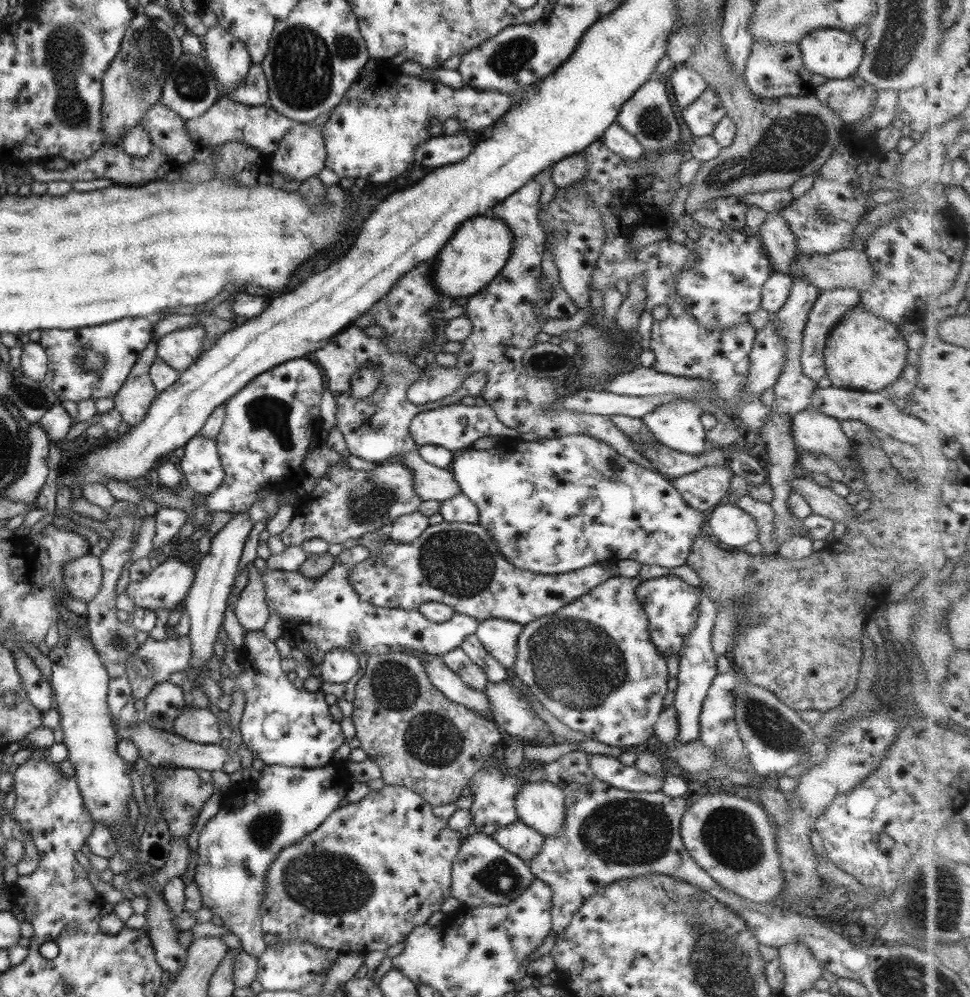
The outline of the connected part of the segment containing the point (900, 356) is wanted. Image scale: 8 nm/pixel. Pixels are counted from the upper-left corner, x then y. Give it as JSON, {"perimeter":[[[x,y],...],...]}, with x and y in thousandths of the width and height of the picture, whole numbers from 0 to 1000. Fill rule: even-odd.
{"perimeter":[[[886,305],[867,316],[863,327],[853,336],[849,368],[857,386],[863,389],[902,393],[919,385],[941,356],[938,342],[915,321],[893,312]]]}

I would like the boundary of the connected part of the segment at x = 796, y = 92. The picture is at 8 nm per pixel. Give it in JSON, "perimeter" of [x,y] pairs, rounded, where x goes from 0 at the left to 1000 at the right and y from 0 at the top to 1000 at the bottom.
{"perimeter":[[[776,42],[766,72],[769,88],[784,99],[800,99],[808,96],[831,97],[839,94],[836,73],[828,67],[823,44],[793,44]]]}

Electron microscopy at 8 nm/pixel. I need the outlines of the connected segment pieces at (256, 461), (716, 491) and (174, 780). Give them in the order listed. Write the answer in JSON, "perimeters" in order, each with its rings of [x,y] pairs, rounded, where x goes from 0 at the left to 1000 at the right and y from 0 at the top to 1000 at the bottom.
{"perimeters":[[[[308,359],[294,362],[292,365],[287,365],[281,369],[276,369],[273,373],[262,377],[246,393],[237,397],[232,404],[230,404],[231,420],[228,424],[227,432],[224,437],[221,437],[223,445],[223,452],[228,464],[228,469],[231,471],[231,478],[228,485],[215,495],[211,496],[211,510],[222,514],[238,514],[238,516],[244,516],[245,514],[255,513],[256,510],[261,506],[264,501],[265,490],[277,490],[280,484],[287,481],[295,481],[304,485],[315,478],[315,473],[312,469],[312,462],[314,461],[315,455],[320,452],[320,445],[324,436],[331,430],[331,420],[329,417],[330,403],[333,393],[333,381],[331,381],[331,375],[327,368],[319,362],[316,359]]],[[[728,467],[716,473],[691,481],[693,488],[712,510],[725,514],[737,508],[745,497],[752,495],[752,480],[756,476],[752,469]]],[[[179,769],[173,773],[157,770],[155,777],[160,783],[160,808],[171,824],[174,839],[177,842],[193,841],[211,803],[220,796],[221,790],[218,785],[207,783],[203,775],[196,770]]]]}

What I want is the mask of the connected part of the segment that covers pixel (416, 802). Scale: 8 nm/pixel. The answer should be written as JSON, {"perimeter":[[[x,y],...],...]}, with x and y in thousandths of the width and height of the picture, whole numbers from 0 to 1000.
{"perimeter":[[[397,786],[390,793],[381,792],[374,802],[345,811],[323,835],[315,837],[308,845],[291,851],[277,868],[273,878],[274,892],[271,895],[267,915],[268,931],[271,933],[273,947],[275,950],[281,950],[298,942],[312,942],[328,950],[344,953],[348,957],[376,957],[381,950],[386,953],[399,953],[401,949],[416,943],[425,931],[438,927],[446,915],[458,913],[457,904],[464,900],[466,867],[476,846],[477,838],[477,835],[463,830],[459,821],[451,820],[445,815],[445,809],[439,806],[434,798],[415,788]]]}

